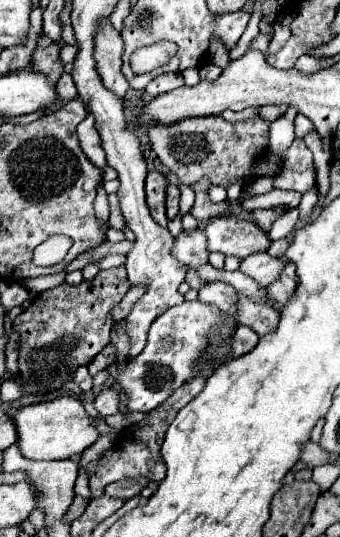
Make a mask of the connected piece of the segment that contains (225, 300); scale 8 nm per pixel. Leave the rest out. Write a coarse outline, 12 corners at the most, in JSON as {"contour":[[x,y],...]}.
{"contour":[[207,283],[199,291],[227,319],[237,315],[237,291],[229,283]]}

